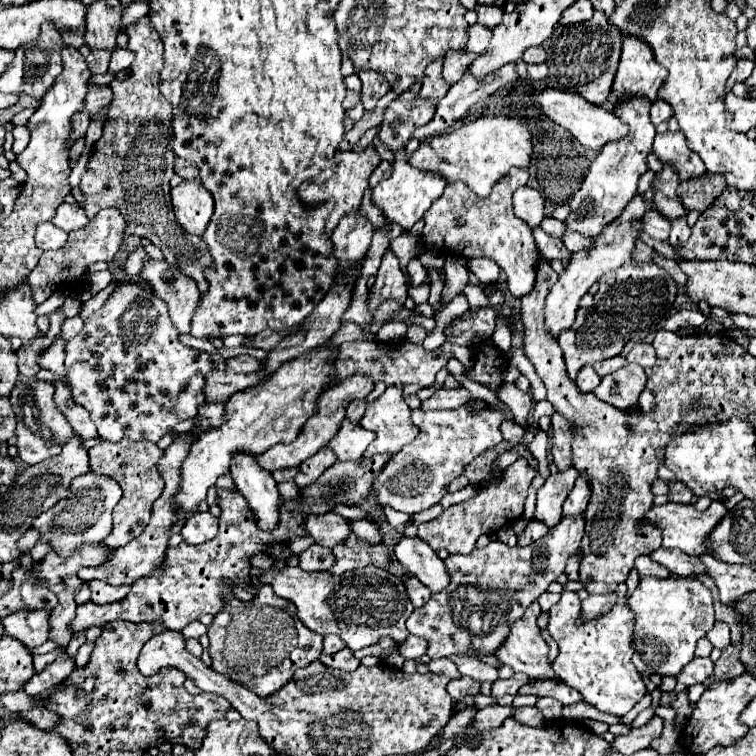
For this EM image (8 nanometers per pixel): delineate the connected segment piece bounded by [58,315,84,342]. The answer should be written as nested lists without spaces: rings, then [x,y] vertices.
[[[79,315],[74,318],[67,318],[65,319],[64,324],[62,324],[62,330],[60,330],[58,338],[62,338],[64,342],[68,342],[70,338],[74,338],[74,336],[82,330],[82,326],[84,326],[84,322]]]

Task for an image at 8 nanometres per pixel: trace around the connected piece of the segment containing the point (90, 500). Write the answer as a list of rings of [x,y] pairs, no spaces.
[[[86,472],[82,478],[74,478],[70,482],[70,494],[58,502],[48,512],[40,514],[34,520],[32,528],[40,530],[40,540],[50,542],[54,552],[60,556],[70,556],[84,542],[102,542],[112,530],[112,510],[122,498],[122,490],[118,482],[108,476]]]

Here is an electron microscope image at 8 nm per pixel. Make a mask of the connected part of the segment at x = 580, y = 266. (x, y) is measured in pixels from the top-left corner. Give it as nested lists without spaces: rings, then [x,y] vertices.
[[[620,220],[616,224],[606,226],[588,248],[572,254],[572,258],[566,264],[564,272],[560,274],[558,282],[550,288],[550,292],[546,296],[546,308],[544,308],[546,310],[546,326],[550,328],[552,336],[558,336],[562,330],[566,330],[574,324],[574,314],[578,310],[580,298],[588,292],[588,288],[606,270],[616,270],[616,268],[624,266],[626,262],[630,262],[632,252],[634,252],[634,244],[640,238],[640,230],[642,230],[642,220]]]

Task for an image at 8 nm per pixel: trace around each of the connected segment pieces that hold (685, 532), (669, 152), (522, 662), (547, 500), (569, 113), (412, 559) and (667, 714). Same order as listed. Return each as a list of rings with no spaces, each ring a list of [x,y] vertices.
[[[668,502],[664,506],[652,506],[648,512],[646,512],[646,518],[642,518],[642,522],[650,522],[654,526],[658,526],[662,530],[662,548],[678,548],[680,552],[684,554],[690,554],[690,556],[700,556],[704,554],[704,538],[708,532],[714,530],[714,526],[724,518],[726,514],[726,508],[724,508],[724,502],[712,502],[710,508],[706,512],[698,512],[694,508],[694,504],[674,504],[674,502]]]
[[[682,132],[656,134],[654,152],[664,164],[676,166],[676,170],[680,174],[680,180],[706,176],[706,168],[702,166],[702,160],[698,158],[698,154],[694,154],[686,146],[686,138],[684,138]]]
[[[532,602],[526,608],[526,614],[510,626],[510,634],[506,642],[502,642],[502,650],[494,654],[502,664],[510,666],[514,672],[528,674],[530,680],[536,680],[540,676],[556,678],[552,666],[548,664],[548,646],[546,640],[540,634],[540,628],[536,626],[536,618],[540,614],[538,602]]]
[[[574,468],[568,472],[552,474],[538,490],[534,520],[544,522],[548,528],[554,528],[562,520],[562,504],[570,494],[570,490],[574,488],[576,478],[578,478],[578,470]]]
[[[546,88],[540,92],[540,106],[554,124],[566,128],[582,146],[586,146],[590,150],[600,150],[604,144],[622,140],[628,134],[628,126],[622,120],[618,120],[616,114],[604,110],[602,106],[586,102],[586,98],[582,98],[580,94],[574,94],[574,92]]]
[[[402,538],[394,548],[400,564],[412,572],[432,594],[442,592],[450,584],[448,570],[438,554],[420,538]]]
[[[660,706],[656,710],[657,716],[664,718],[664,730],[660,734],[660,738],[656,738],[650,746],[654,750],[658,750],[658,754],[672,754],[672,752],[678,752],[682,750],[682,740],[680,740],[680,734],[678,730],[674,728],[674,710],[670,706]]]

